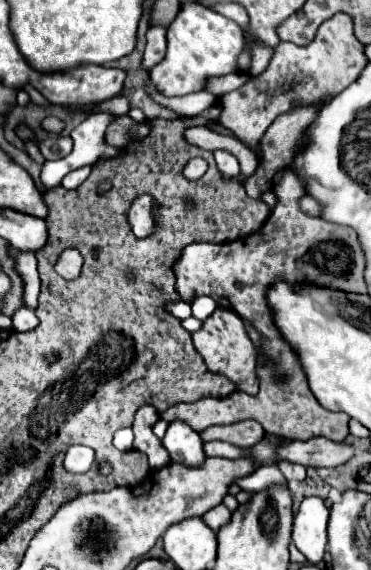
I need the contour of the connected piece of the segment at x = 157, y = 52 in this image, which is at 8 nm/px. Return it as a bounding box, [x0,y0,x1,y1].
[142,26,166,70]

